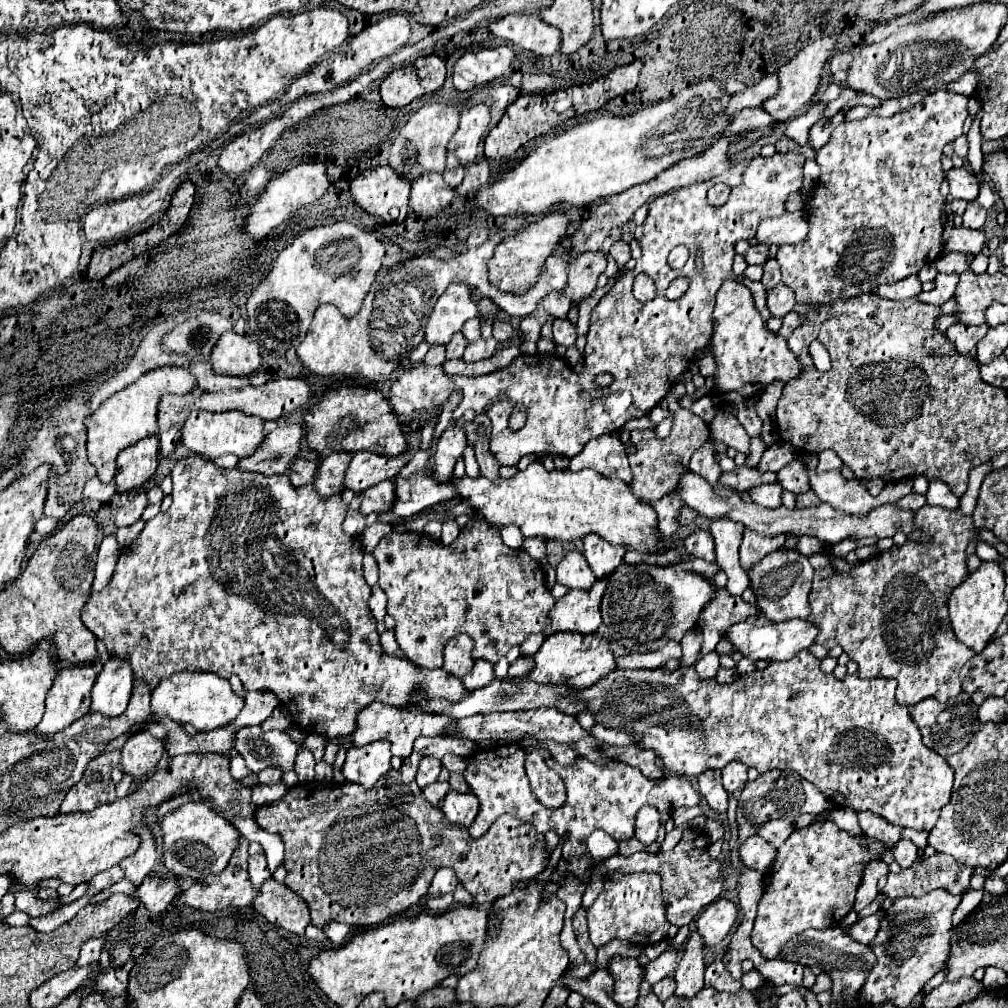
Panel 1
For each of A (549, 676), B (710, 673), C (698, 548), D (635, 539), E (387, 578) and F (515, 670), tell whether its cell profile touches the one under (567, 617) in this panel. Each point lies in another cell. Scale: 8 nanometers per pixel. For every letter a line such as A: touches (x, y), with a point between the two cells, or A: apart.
A: touches (572, 630)
B: apart
C: apart
D: apart
E: touches (548, 615)
F: apart

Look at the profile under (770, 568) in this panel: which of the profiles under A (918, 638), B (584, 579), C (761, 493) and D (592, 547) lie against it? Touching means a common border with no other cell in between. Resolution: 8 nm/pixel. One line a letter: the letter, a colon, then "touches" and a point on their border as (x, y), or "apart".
A: touches (810, 587)
B: apart
C: apart
D: apart

